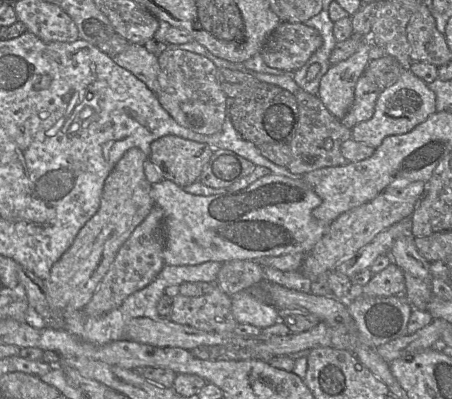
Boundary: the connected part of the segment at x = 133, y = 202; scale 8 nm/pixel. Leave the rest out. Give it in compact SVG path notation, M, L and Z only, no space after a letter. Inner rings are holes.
M132 147L125 152L106 178L99 210L81 228L69 249L53 264L48 278L43 280L47 289L47 300L51 307L62 311L66 309L83 310L109 270L120 247L153 208L152 184L147 180L144 172L144 163L147 159L149 159L148 156L141 149Z

